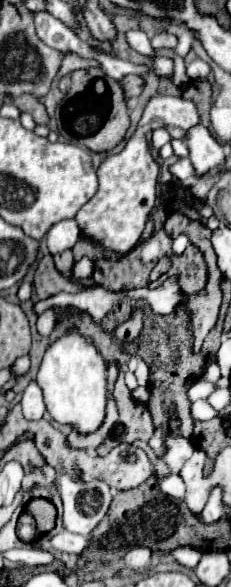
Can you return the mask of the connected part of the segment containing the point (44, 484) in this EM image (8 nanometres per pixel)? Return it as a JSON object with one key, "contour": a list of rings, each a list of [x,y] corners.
{"contour":[[[46,464],[42,468],[36,468],[25,474],[22,481],[23,501],[30,501],[32,498],[48,498],[56,504],[57,518],[55,535],[64,529],[62,514],[63,505],[60,494],[56,490],[56,471]]]}

